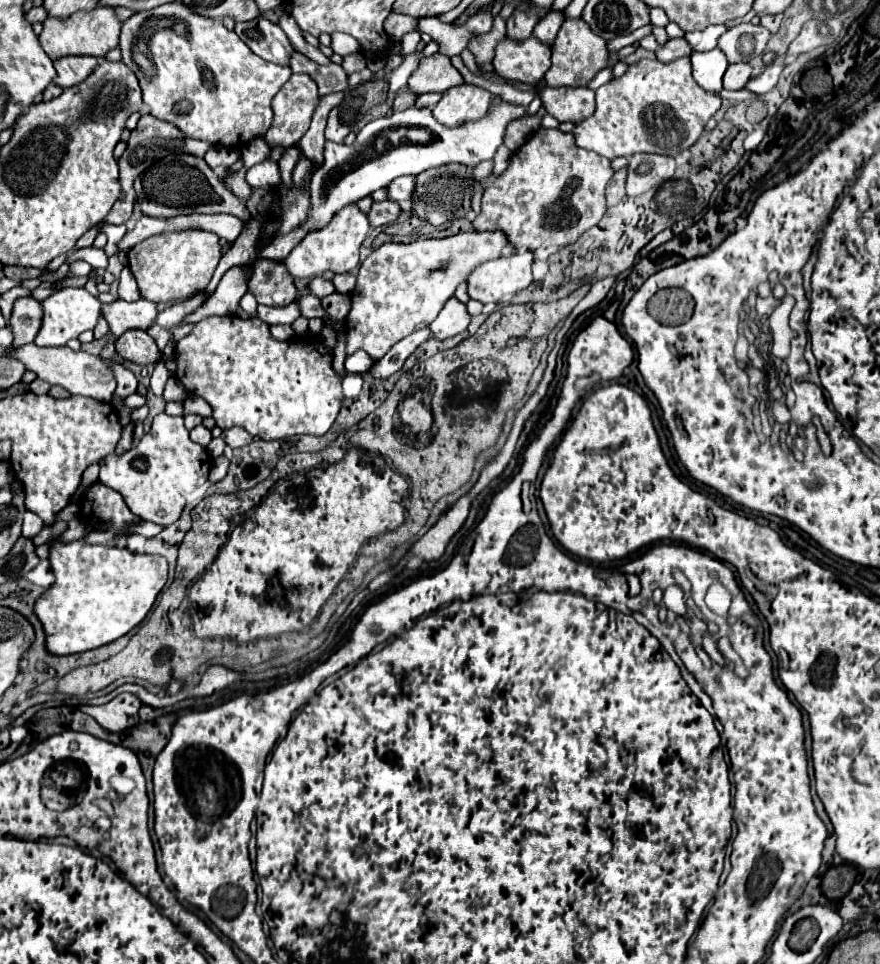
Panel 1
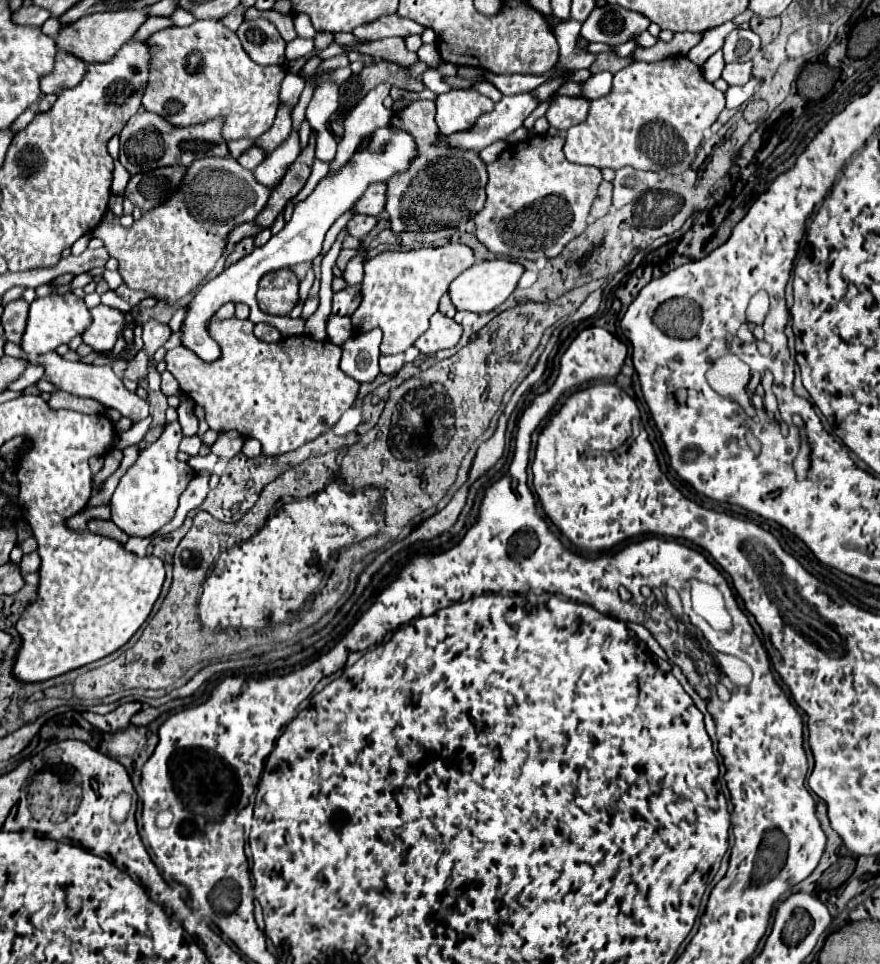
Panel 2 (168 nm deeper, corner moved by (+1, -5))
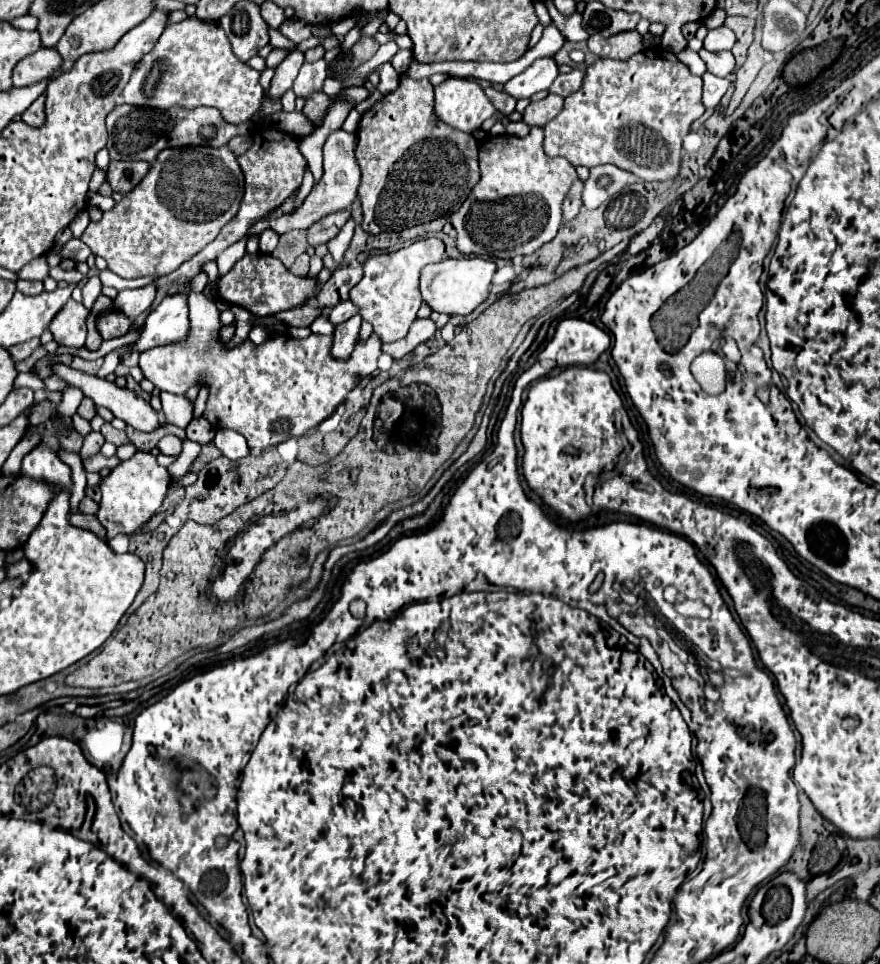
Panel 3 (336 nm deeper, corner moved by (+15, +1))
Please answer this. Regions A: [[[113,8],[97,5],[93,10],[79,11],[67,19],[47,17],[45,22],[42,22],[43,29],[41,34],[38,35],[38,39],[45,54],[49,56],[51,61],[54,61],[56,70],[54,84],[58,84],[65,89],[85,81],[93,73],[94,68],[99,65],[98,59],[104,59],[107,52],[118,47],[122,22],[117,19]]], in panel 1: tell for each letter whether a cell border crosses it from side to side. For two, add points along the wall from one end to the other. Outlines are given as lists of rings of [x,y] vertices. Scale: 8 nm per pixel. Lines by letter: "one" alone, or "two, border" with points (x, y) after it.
A: two, border (97, 59), (91, 55), (75, 54), (65, 55), (54, 61)

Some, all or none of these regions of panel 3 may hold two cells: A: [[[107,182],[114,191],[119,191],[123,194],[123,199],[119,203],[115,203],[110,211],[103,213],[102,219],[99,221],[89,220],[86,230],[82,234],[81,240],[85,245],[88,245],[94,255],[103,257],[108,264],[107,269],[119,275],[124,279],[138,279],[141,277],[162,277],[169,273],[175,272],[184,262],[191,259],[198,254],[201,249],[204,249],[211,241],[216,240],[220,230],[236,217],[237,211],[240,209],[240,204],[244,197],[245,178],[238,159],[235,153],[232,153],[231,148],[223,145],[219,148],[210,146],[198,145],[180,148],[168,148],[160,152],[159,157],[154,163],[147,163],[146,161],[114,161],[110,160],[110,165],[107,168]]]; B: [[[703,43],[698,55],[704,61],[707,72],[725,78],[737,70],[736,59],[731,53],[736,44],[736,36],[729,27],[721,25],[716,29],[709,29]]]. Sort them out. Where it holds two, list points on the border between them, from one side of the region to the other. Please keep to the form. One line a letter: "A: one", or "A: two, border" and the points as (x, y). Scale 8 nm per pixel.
A: two, border (151, 163), (146, 175), (137, 185), (129, 192), (123, 194)
B: two, border (702, 48), (711, 51), (730, 51)

